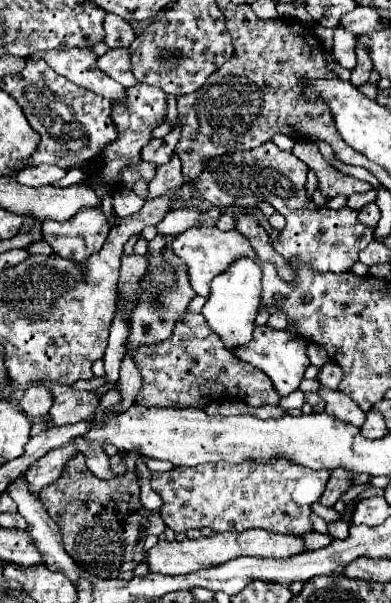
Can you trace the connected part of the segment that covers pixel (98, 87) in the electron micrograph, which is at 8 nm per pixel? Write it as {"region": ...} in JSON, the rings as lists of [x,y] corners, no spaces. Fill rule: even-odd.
{"region":[[[72,48],[66,52],[38,52],[38,56],[30,56],[32,60],[46,60],[54,72],[68,78],[70,82],[92,90],[94,94],[100,94],[108,98],[110,102],[122,102],[126,98],[126,88],[106,76],[98,66],[98,56],[84,48]]]}

